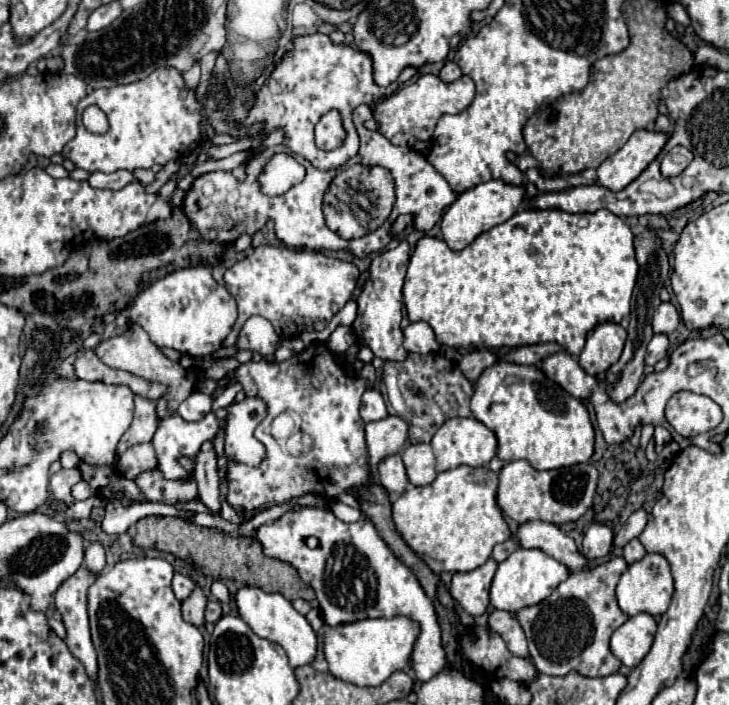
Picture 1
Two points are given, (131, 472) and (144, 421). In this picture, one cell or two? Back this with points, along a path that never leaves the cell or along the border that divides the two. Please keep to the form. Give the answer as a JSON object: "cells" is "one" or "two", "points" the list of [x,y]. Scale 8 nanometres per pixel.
{"cells":"two","points":[[116,455],[124,454],[129,448],[131,448],[131,446],[136,446],[137,444],[142,444],[145,442],[152,443]]}

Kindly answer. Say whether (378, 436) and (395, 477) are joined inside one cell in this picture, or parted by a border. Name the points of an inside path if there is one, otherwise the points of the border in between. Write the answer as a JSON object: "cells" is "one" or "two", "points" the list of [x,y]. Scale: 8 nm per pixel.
{"cells":"two","points":[[380,485],[381,482],[379,482],[379,464],[383,460],[385,460],[385,458],[393,457],[395,456],[395,454],[400,454]]}

